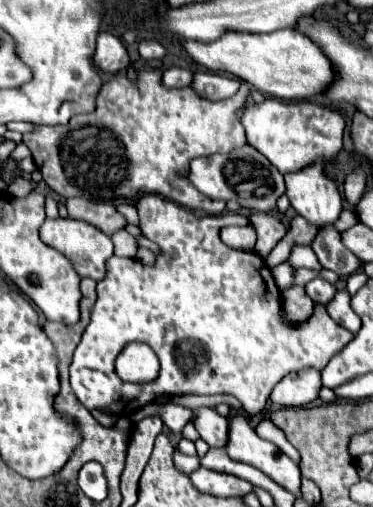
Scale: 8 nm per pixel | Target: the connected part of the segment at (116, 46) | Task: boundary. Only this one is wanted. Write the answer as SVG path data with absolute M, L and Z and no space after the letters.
M100 33L98 35L92 61L100 71L110 73L110 75L116 75L118 71L122 71L130 65L124 43L118 37L114 37L112 33Z

